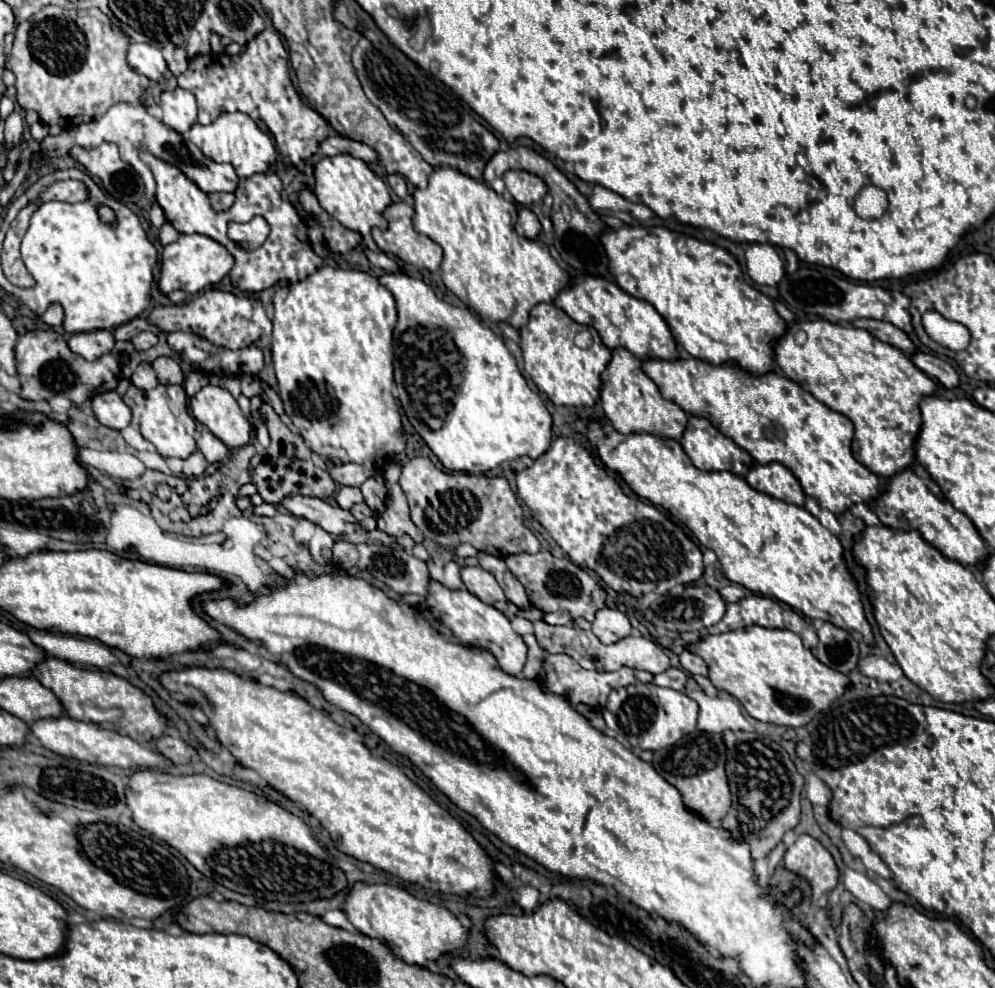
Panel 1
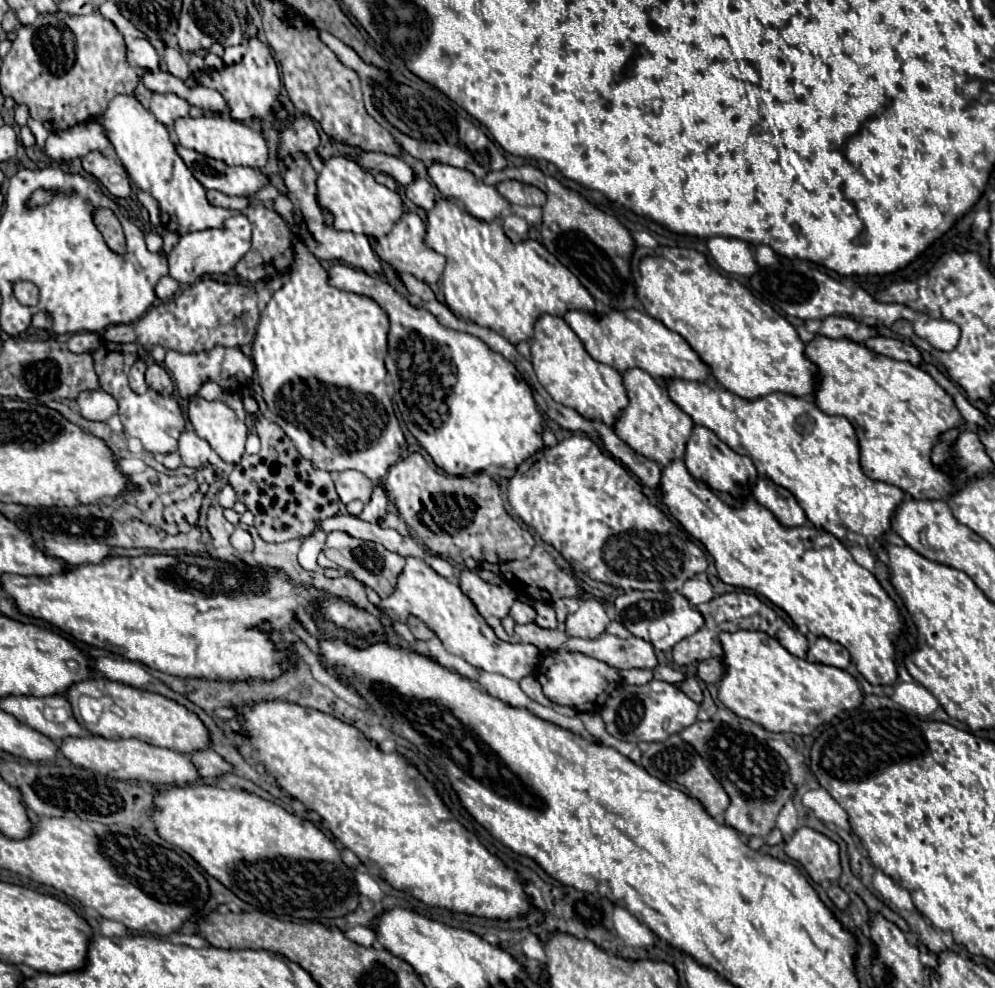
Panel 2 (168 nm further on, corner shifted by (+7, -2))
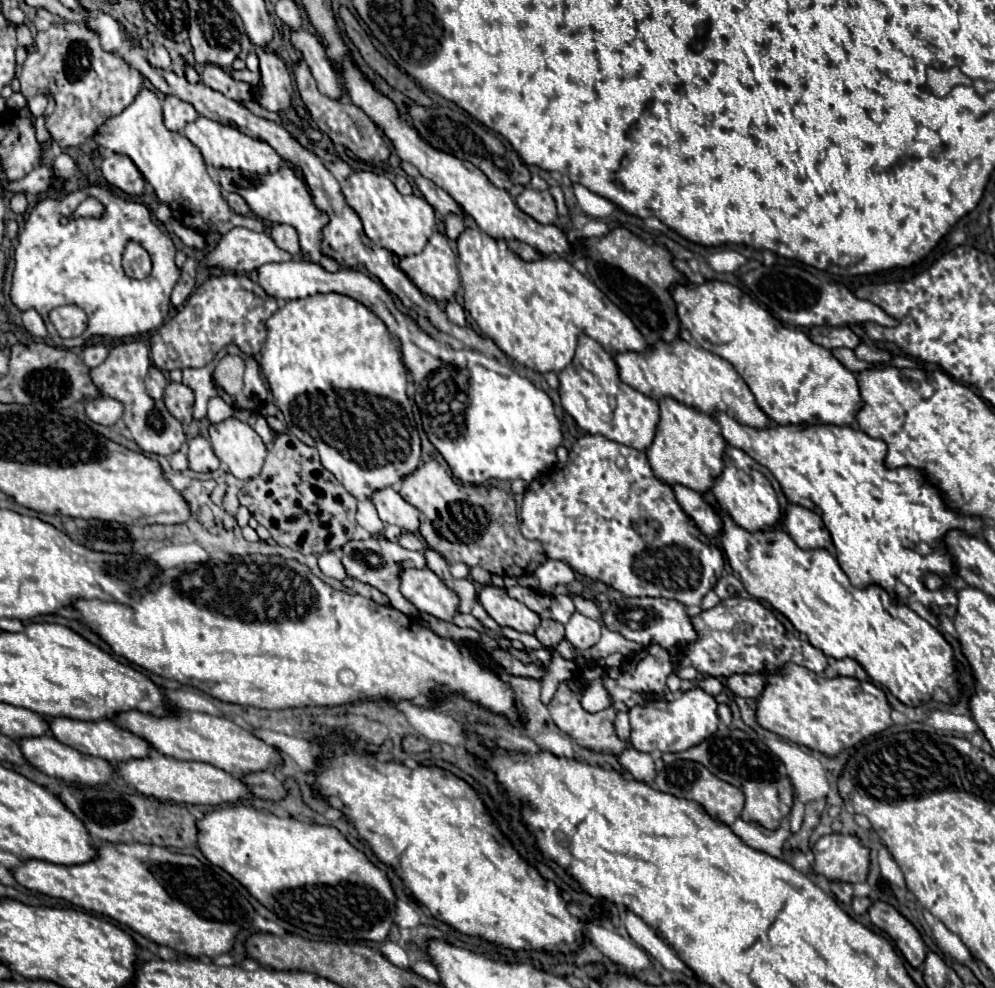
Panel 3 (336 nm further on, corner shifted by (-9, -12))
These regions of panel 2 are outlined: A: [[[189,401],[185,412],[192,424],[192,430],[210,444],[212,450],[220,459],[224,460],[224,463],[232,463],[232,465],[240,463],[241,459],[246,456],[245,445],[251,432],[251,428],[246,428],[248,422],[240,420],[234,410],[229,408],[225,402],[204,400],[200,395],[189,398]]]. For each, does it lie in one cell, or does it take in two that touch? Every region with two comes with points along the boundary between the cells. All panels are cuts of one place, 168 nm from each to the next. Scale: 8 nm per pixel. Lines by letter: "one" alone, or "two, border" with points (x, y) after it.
A: one

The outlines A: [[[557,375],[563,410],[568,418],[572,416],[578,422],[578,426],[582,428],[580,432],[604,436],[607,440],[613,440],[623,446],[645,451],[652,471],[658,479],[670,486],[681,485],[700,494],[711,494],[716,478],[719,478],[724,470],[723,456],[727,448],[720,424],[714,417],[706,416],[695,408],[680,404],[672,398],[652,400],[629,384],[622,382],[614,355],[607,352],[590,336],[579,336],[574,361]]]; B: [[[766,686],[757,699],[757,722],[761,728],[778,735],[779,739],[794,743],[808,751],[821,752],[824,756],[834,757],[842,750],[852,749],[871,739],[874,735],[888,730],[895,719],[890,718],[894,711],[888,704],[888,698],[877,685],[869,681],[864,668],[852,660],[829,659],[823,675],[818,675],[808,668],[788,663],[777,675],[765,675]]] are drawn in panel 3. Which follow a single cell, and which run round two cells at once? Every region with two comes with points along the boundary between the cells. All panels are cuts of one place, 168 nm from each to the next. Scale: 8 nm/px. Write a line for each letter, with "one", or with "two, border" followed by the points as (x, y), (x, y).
A: two, border (659, 401), (659, 421), (650, 445), (644, 450)
B: two, border (822, 675), (829, 678), (843, 675), (860, 680), (868, 680)

